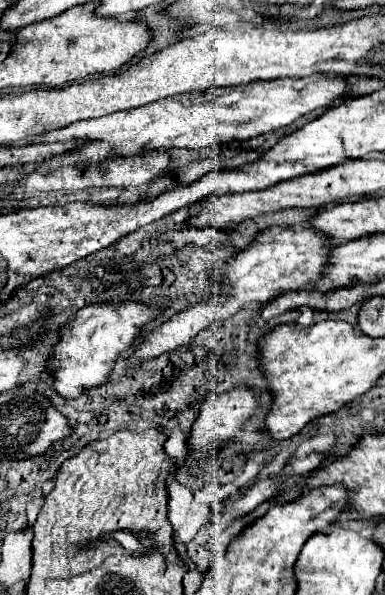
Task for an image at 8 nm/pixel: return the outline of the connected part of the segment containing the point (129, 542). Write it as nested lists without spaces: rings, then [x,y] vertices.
[[[121,529],[121,531],[113,531],[113,533],[107,533],[101,537],[103,541],[109,541],[109,539],[115,539],[117,543],[121,543],[125,549],[131,549],[135,553],[145,553],[151,545],[145,545],[135,533],[127,531],[127,529]]]

